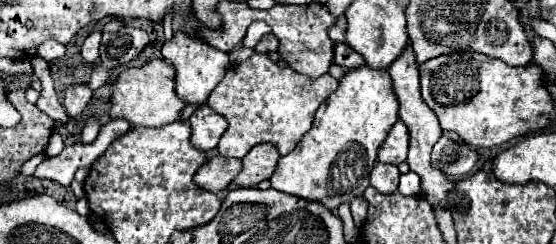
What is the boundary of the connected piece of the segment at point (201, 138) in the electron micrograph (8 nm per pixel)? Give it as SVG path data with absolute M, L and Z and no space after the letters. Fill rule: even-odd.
M201 106L199 110L195 110L195 114L189 118L191 124L191 144L195 144L195 148L199 150L213 150L221 138L221 134L227 128L227 120L217 114L211 112L209 106Z

